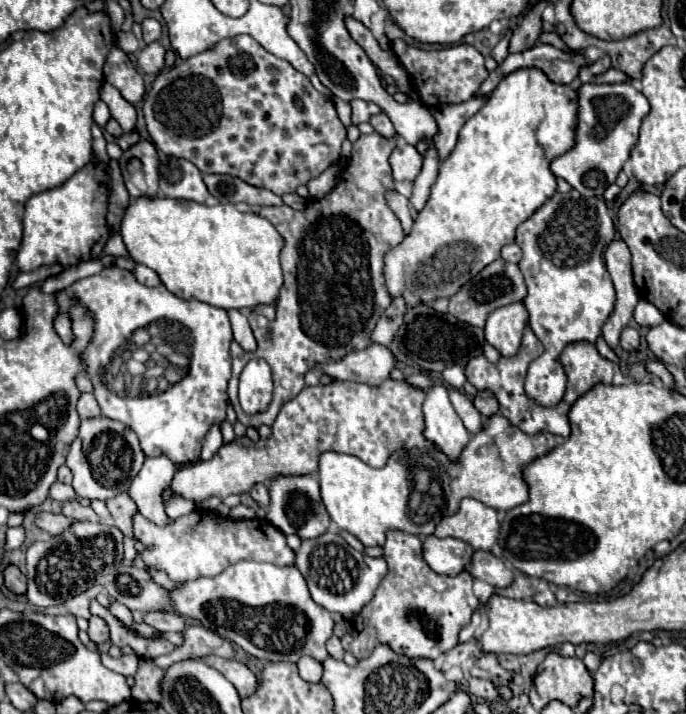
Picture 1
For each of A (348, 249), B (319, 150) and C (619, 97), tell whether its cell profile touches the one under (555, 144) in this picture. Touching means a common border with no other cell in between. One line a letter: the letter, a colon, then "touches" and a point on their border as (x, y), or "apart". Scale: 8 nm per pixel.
A: touches (383, 266)
B: apart
C: touches (574, 134)

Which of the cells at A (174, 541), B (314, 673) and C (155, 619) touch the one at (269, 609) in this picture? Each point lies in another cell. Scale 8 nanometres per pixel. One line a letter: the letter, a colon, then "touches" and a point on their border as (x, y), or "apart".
A: touches (234, 563)
B: touches (311, 656)
C: touches (181, 614)

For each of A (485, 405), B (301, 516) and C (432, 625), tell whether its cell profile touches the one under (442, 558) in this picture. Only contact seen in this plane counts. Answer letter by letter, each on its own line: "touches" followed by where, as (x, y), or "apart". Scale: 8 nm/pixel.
A: apart
B: apart
C: touches (431, 567)

